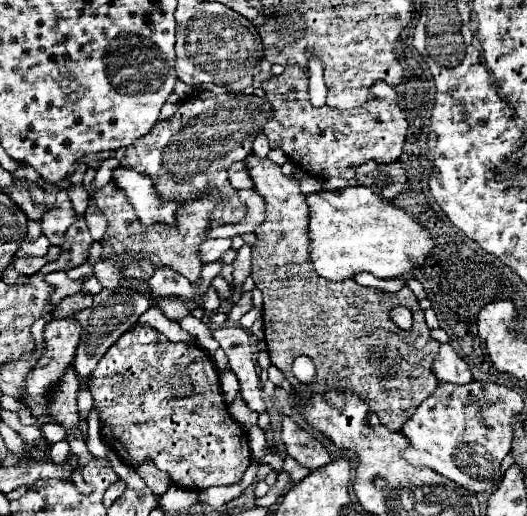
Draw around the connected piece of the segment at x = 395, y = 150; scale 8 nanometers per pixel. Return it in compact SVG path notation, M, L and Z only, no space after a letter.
M288 65L282 75L262 83L266 101L272 105L272 119L264 125L264 133L272 149L282 149L290 161L316 177L352 179L354 167L374 159L378 163L396 161L402 153L402 145L408 131L404 111L398 107L394 87L385 81L377 81L371 89L371 97L358 109L332 109L328 105L314 107L308 101L308 71L298 65Z

